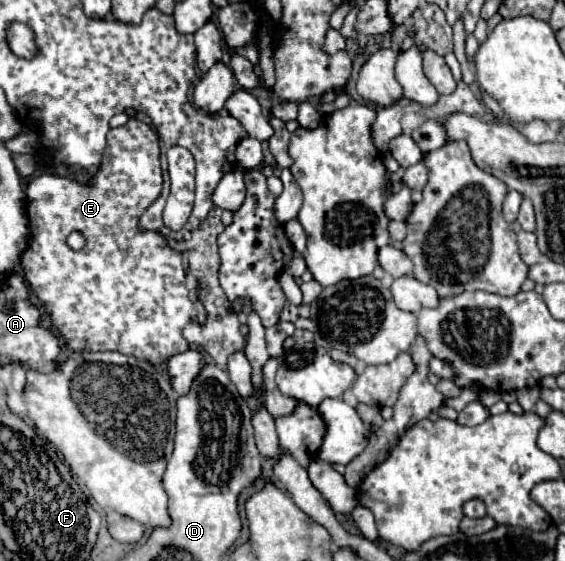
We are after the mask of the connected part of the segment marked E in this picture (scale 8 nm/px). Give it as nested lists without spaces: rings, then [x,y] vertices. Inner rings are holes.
[[[131,118],[125,126],[109,130],[103,164],[97,176],[91,178],[91,186],[47,172],[29,182],[27,214],[31,246],[21,256],[23,272],[33,294],[51,314],[53,326],[67,338],[67,344],[73,350],[115,350],[157,366],[173,354],[189,350],[189,344],[183,338],[183,326],[187,320],[195,320],[199,324],[205,322],[201,302],[187,288],[187,268],[183,264],[183,256],[171,250],[159,232],[141,232],[137,228],[145,208],[151,206],[161,194],[161,186],[163,180],[157,136],[145,122],[135,118]],[[73,230],[81,232],[87,240],[81,250],[71,250],[65,244],[65,238]]]

